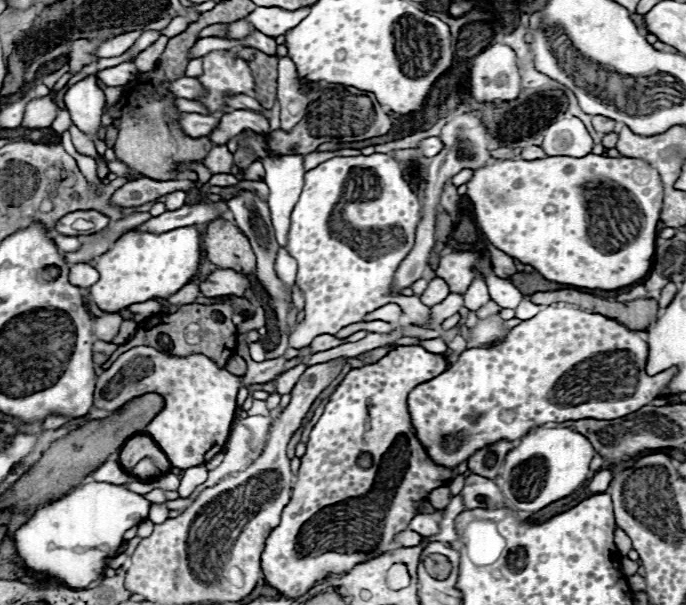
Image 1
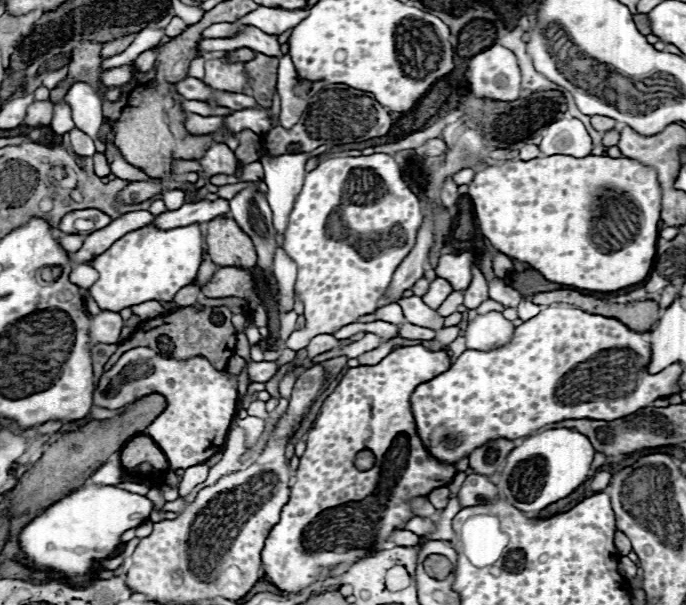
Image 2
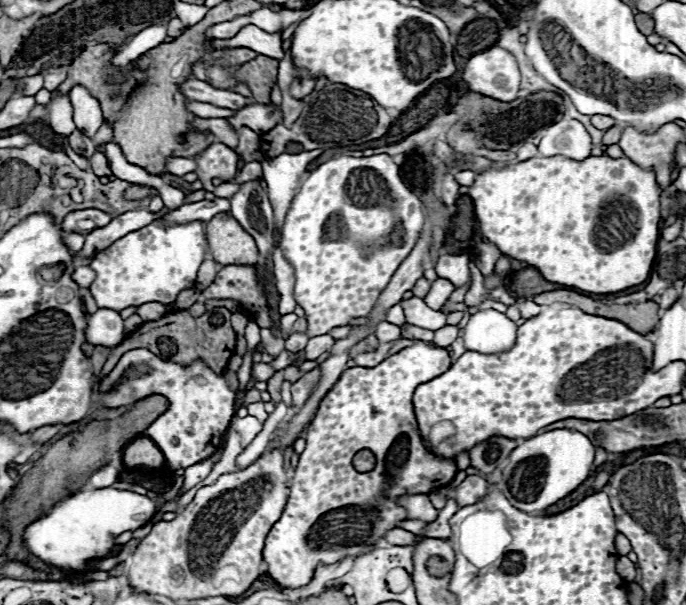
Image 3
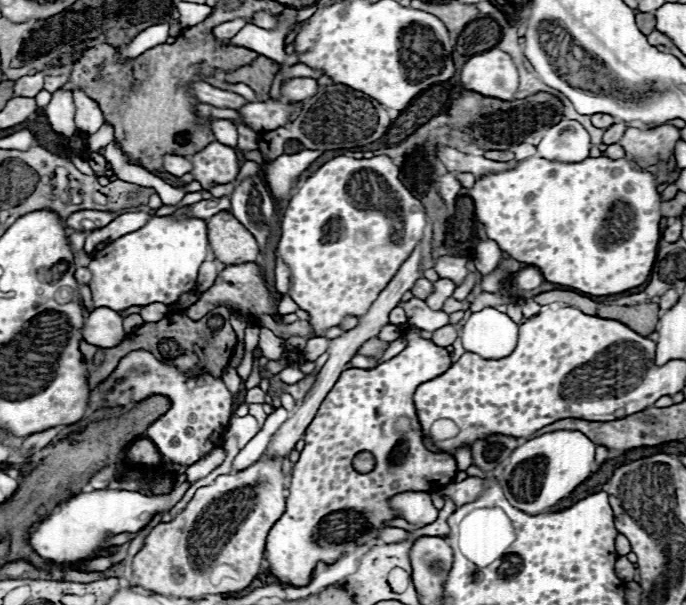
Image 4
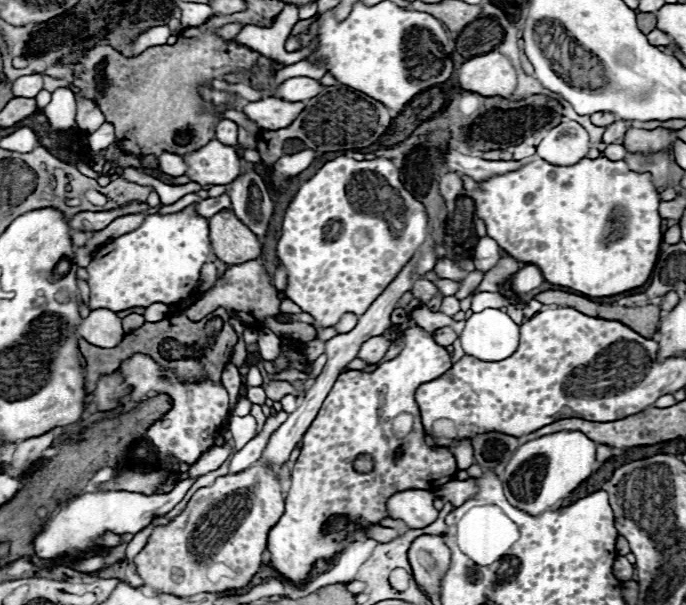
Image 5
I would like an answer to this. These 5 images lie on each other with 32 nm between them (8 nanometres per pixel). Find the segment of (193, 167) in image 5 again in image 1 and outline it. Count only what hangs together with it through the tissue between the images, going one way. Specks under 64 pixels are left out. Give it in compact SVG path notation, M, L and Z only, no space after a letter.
M214 146L210 154L202 162L212 174L230 174L232 168L232 154L226 146Z

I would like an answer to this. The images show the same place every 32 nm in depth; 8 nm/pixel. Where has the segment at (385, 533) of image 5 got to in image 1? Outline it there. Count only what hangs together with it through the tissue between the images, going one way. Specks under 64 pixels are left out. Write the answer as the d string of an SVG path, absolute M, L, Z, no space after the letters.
M404 530L404 532L400 532L400 534L396 536L396 542L400 542L402 546L418 546L418 544L422 542L422 538L424 538L424 536L420 536L420 534L414 532L414 530Z

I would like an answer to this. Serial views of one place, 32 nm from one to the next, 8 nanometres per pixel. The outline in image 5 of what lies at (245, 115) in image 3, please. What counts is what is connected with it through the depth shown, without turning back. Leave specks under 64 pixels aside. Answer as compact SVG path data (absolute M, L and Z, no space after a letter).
M264 98L258 102L248 102L242 112L260 130L278 130L292 124L292 120L302 112L302 102L286 102L282 98Z

